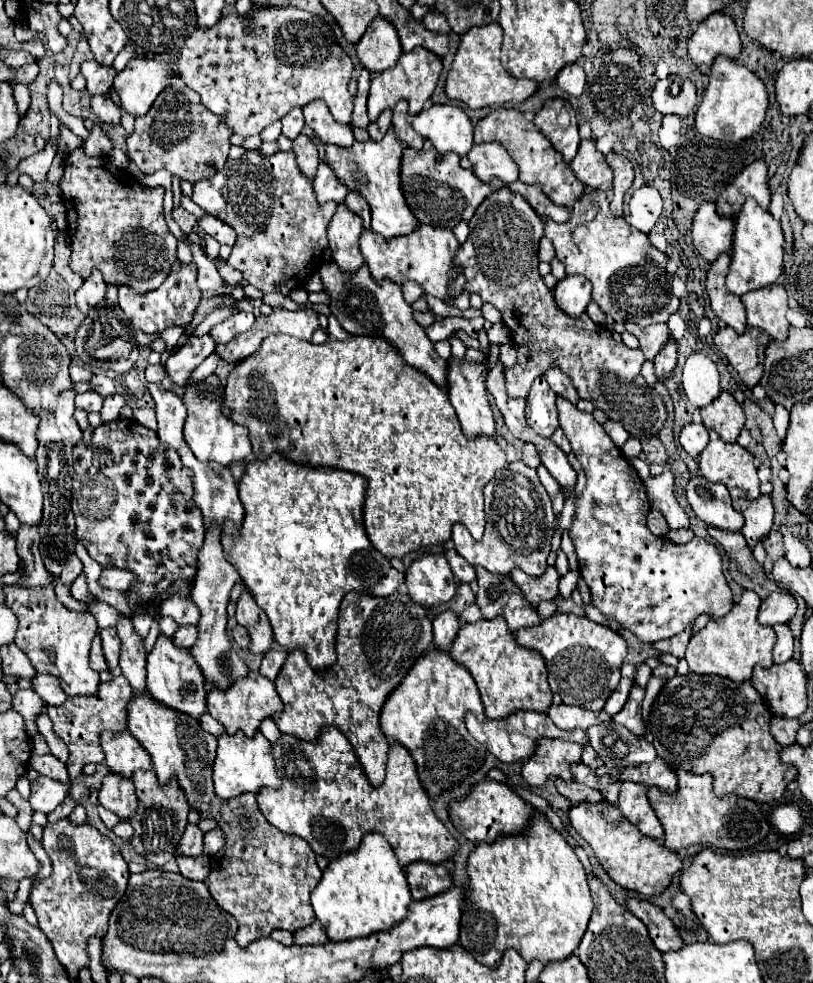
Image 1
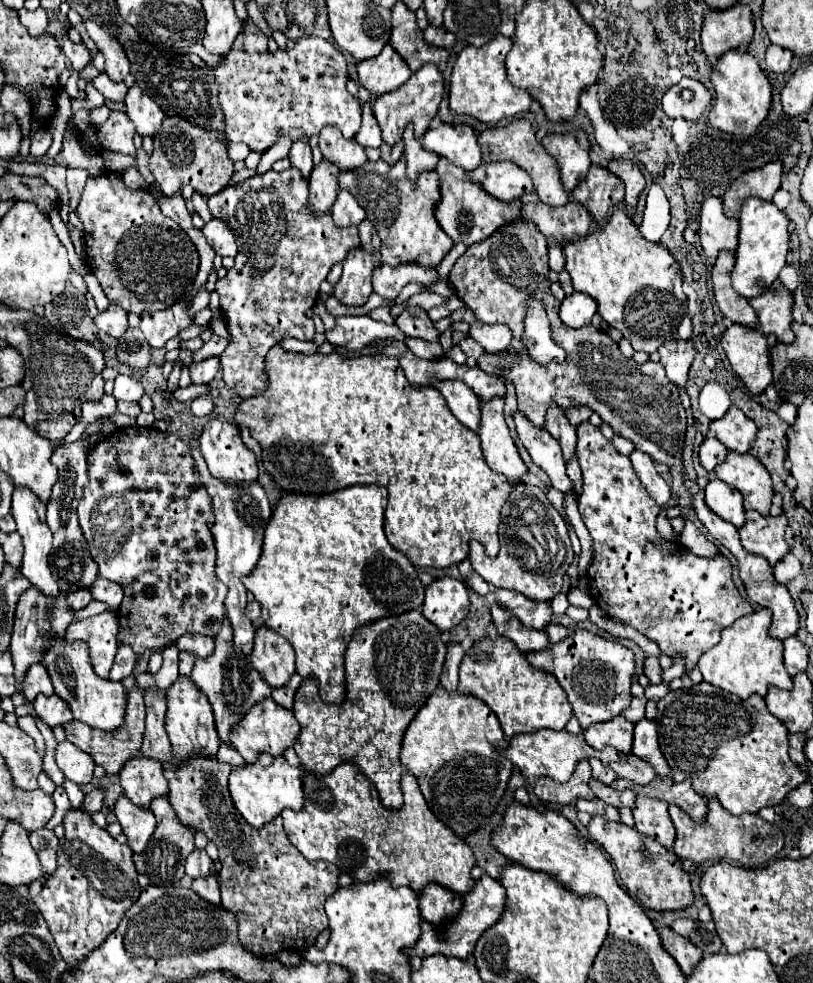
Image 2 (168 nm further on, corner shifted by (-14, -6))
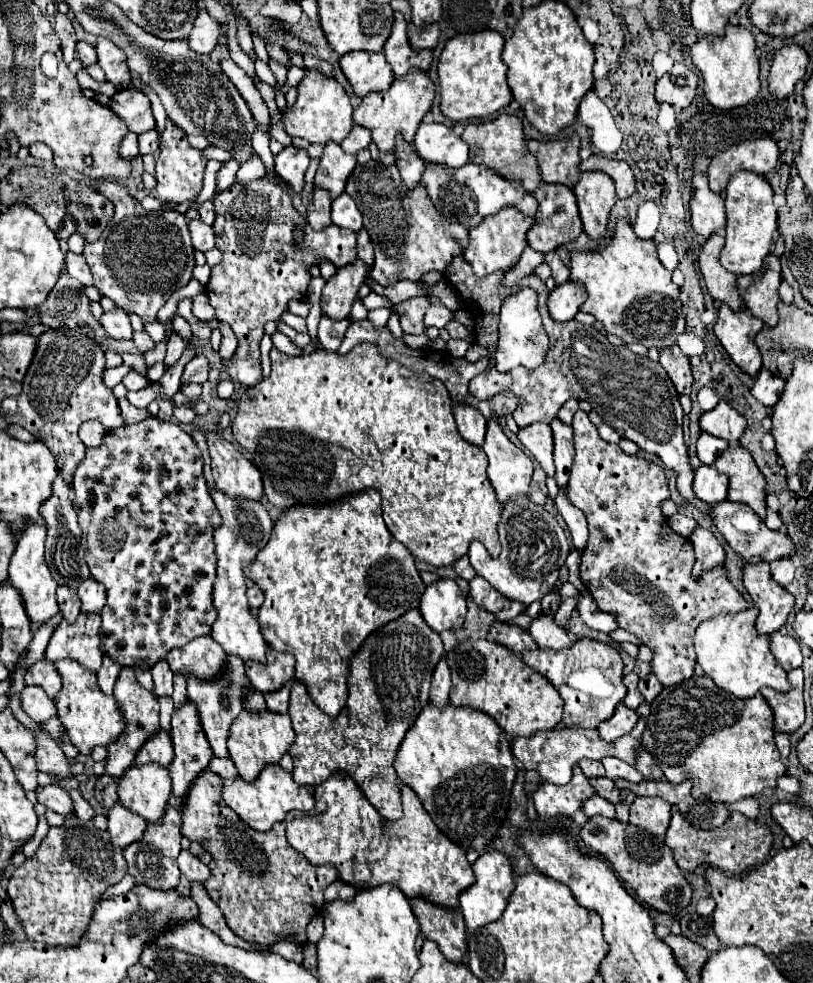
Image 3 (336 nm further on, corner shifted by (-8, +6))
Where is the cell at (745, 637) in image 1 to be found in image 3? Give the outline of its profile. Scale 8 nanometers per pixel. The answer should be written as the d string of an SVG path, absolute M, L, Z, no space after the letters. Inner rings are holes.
M750 606L738 614L720 614L702 622L694 636L698 664L702 666L704 674L710 676L722 690L730 690L738 698L750 698L762 686L770 686L780 692L790 690L786 672L770 652L768 636L756 634L756 616L756 606Z

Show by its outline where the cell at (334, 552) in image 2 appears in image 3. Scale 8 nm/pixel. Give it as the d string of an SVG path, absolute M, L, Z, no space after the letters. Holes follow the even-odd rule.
M372 488L342 496L342 500L332 500L328 504L282 510L274 522L270 542L258 552L258 558L246 566L246 578L264 592L264 602L258 610L264 640L274 650L294 654L298 680L306 684L310 698L330 716L338 716L348 698L348 658L370 632L402 616L410 608L418 608L426 588L412 554L388 532L382 520L380 492Z

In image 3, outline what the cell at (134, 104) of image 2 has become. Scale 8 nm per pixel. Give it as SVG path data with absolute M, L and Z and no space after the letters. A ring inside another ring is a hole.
M126 88L116 92L110 98L110 108L124 118L124 122L128 124L128 130L142 134L146 130L152 130L156 126L152 110L150 110L150 100L144 92L134 90L134 88Z

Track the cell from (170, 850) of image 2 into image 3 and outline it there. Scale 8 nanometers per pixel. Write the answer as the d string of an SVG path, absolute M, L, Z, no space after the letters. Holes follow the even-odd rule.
M168 804L162 822L150 822L142 840L124 848L128 872L136 878L138 884L146 884L146 886L156 888L156 890L170 890L170 888L178 886L180 870L178 870L178 864L176 864L176 858L182 850L182 846L180 846L180 840L182 840L180 824L182 824L182 818L180 818L178 808Z

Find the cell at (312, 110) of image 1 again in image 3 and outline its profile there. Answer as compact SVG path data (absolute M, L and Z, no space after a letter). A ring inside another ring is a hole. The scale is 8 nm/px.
M328 142L324 146L324 154L320 158L320 164L314 176L314 184L320 188L326 188L330 196L336 198L338 194L344 192L344 184L350 172L354 170L354 166L356 166L356 156L340 150L340 144Z

